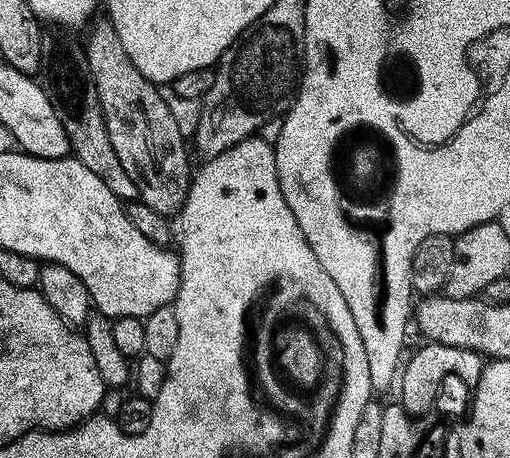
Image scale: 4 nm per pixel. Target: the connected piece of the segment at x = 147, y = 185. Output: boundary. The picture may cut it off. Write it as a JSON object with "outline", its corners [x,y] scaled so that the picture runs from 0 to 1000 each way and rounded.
{"outline":[[[214,39],[196,41],[175,52],[176,70],[171,72],[169,85],[165,83],[165,109],[169,148],[184,170],[212,299],[220,299],[220,325],[227,325],[227,343],[235,343],[235,360],[251,369],[251,386],[269,391],[276,441],[306,456],[306,465],[327,474],[339,472],[365,441],[365,419],[371,417],[376,397],[376,365],[373,373],[373,347],[365,341],[367,306],[353,290],[337,247],[329,247],[329,229],[322,229],[316,197],[280,168],[275,151],[267,151],[267,142],[259,142],[251,116],[243,116],[243,98],[235,98],[235,81]]]}

